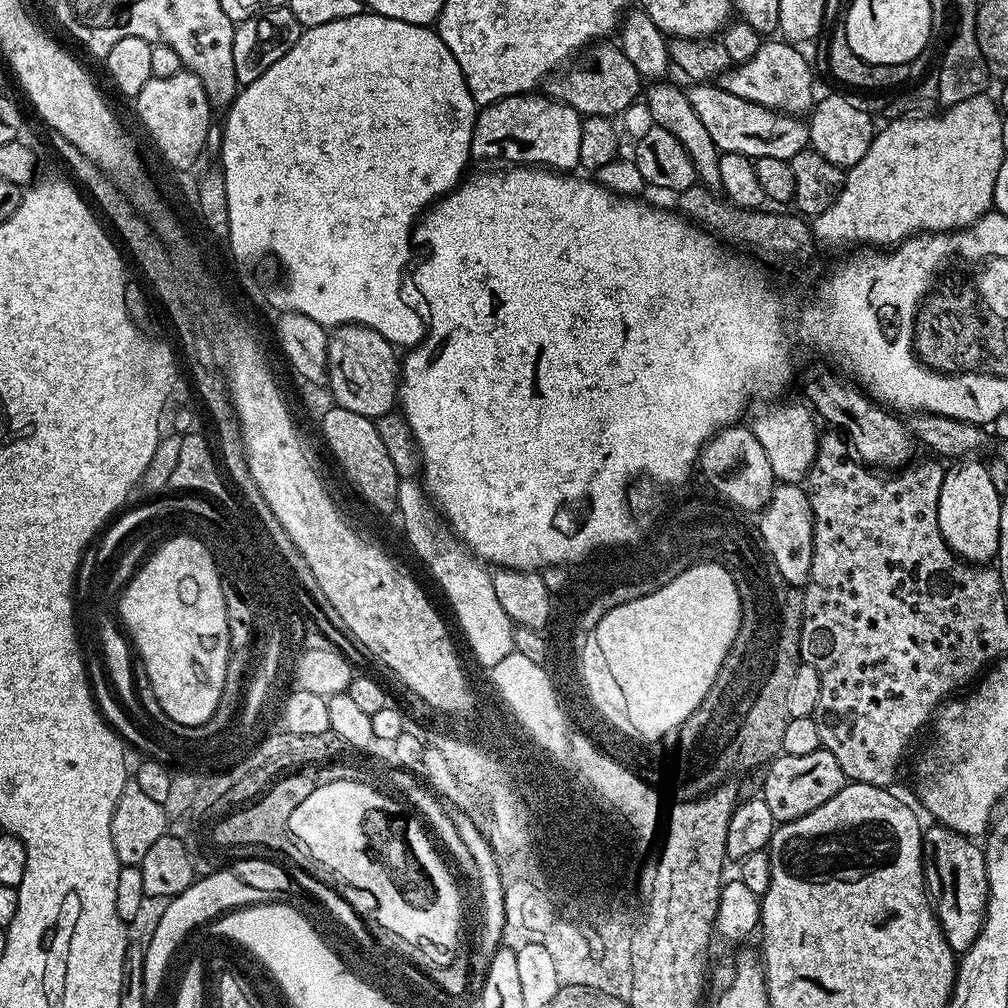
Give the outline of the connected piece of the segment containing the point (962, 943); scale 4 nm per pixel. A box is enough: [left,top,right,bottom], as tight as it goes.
[926,826,988,954]

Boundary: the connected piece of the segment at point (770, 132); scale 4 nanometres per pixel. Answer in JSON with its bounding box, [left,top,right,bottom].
[686,82,809,162]

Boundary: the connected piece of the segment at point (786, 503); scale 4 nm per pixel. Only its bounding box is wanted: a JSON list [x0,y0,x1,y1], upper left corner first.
[759,483,812,585]

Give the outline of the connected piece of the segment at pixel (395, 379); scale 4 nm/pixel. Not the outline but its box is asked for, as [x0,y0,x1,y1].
[327,324,402,418]

